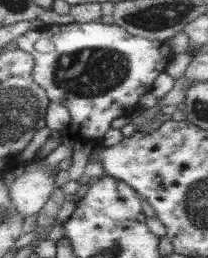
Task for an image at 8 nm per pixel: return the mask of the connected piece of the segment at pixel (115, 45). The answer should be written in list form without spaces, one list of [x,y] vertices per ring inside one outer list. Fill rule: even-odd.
[[[53,19],[47,28],[28,30],[17,37],[17,48],[33,56],[33,81],[45,90],[50,102],[63,104],[69,112],[70,122],[66,134],[73,140],[86,138],[94,143],[102,140],[104,133],[110,128],[110,122],[119,116],[131,115],[138,106],[138,98],[152,88],[152,82],[168,65],[173,56],[170,42],[166,40],[148,40],[126,33],[117,24],[102,24],[101,22],[72,22],[59,25]],[[45,38],[52,42],[52,50],[38,52],[34,49],[34,42]]]

